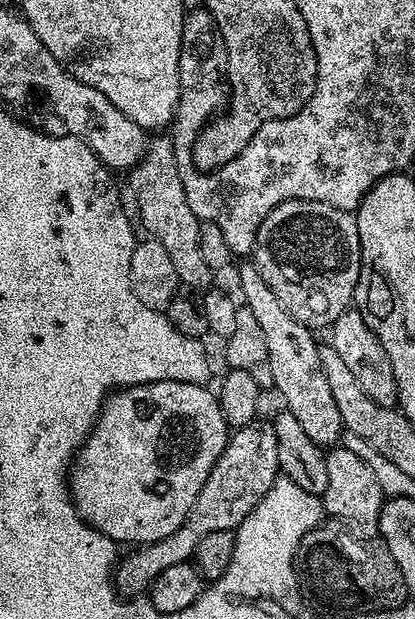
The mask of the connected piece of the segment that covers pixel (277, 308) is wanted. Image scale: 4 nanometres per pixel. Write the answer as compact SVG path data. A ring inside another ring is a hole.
M243 260L239 266L239 290L243 293L242 305L253 312L261 333L265 336L265 348L269 348L269 368L273 372L274 389L283 397L286 413L297 416L297 424L321 447L331 448L344 437L341 412L337 412L337 403L333 401L333 392L329 389L329 380L325 380L325 368L321 368L319 355L320 343L315 342L312 331L301 324L273 296L273 288L261 280L254 261Z

